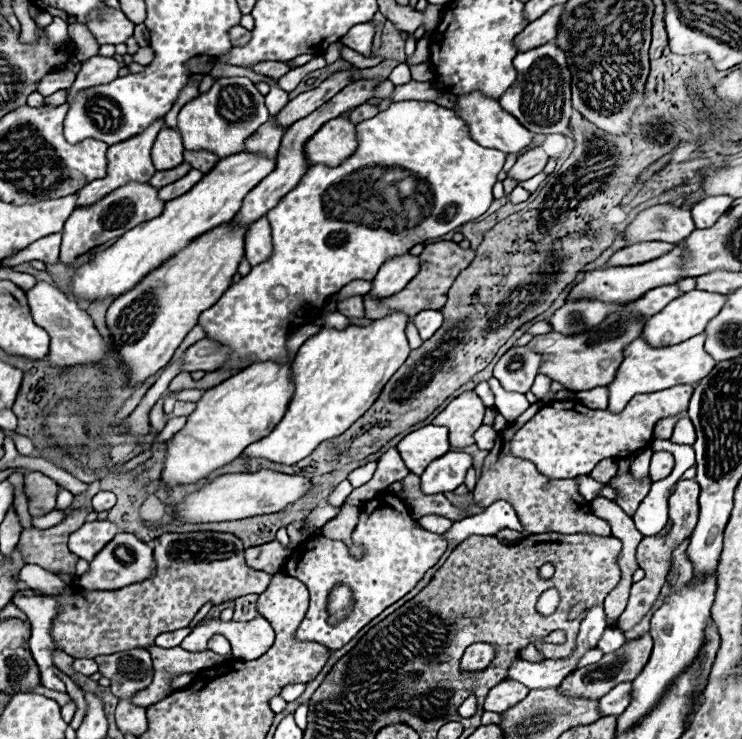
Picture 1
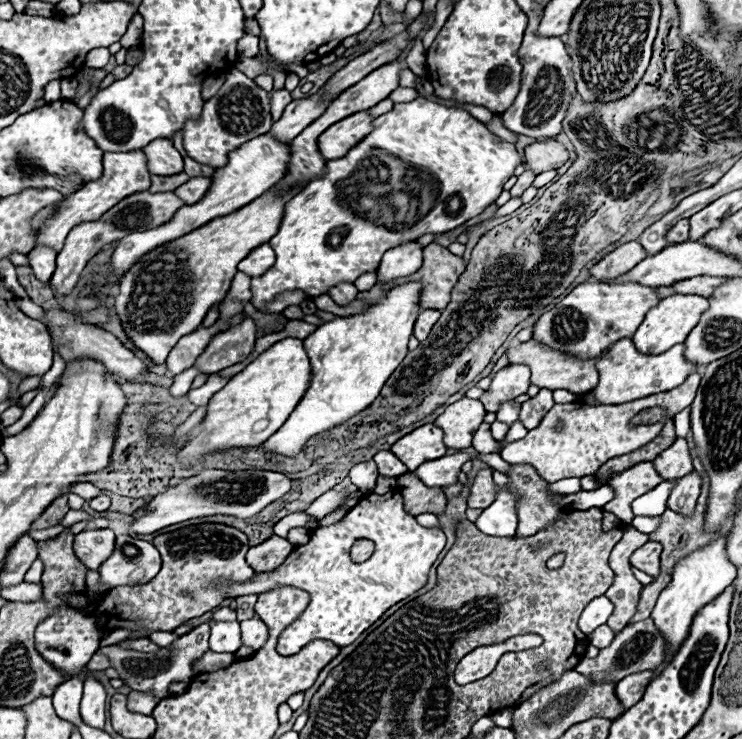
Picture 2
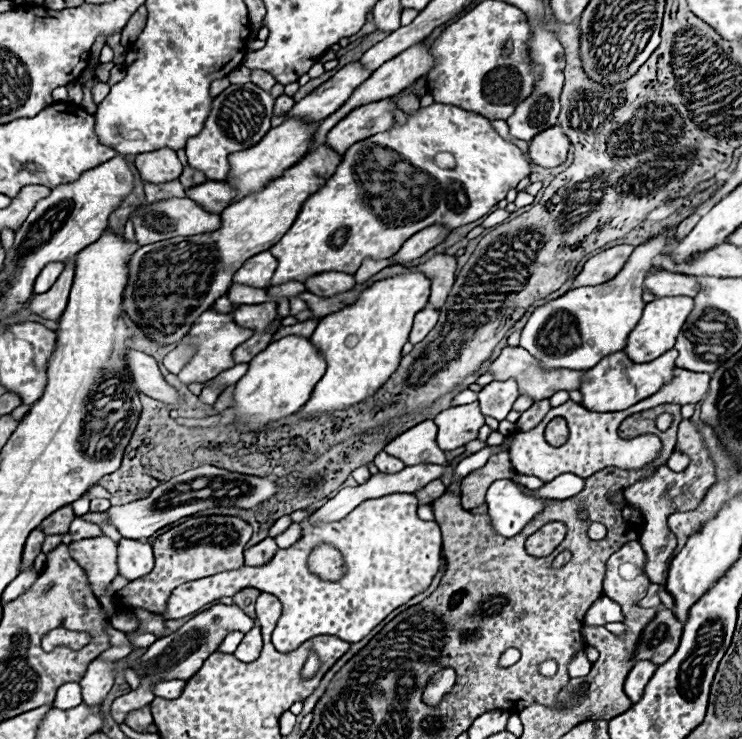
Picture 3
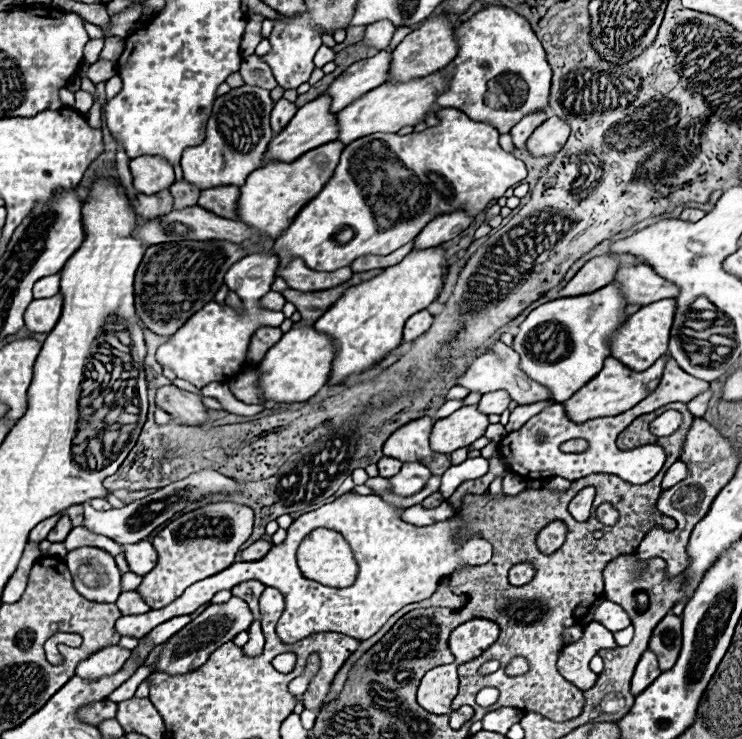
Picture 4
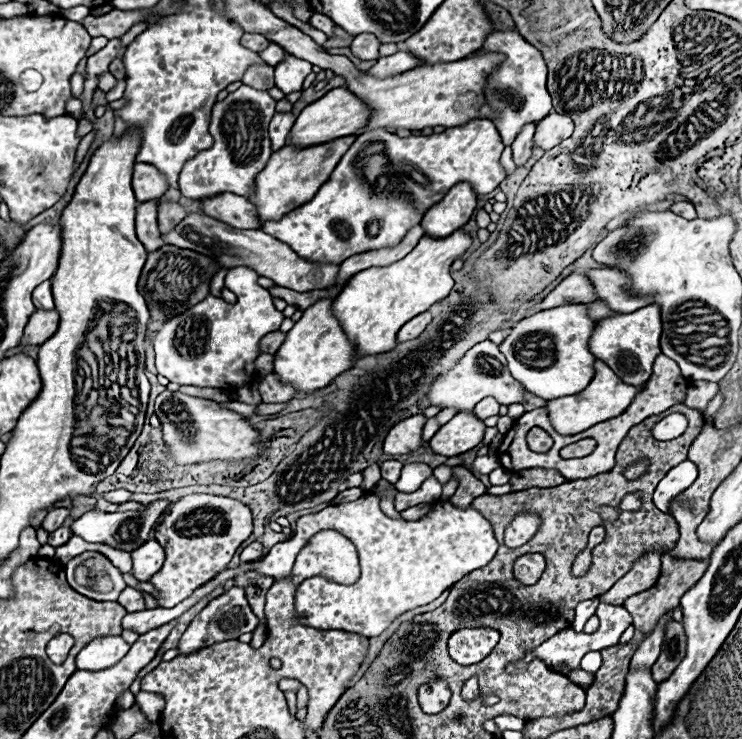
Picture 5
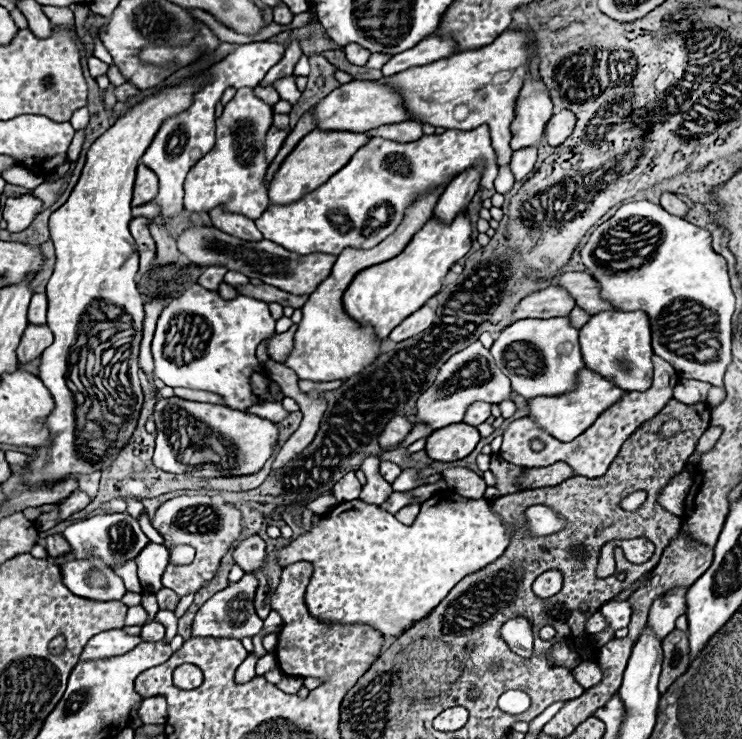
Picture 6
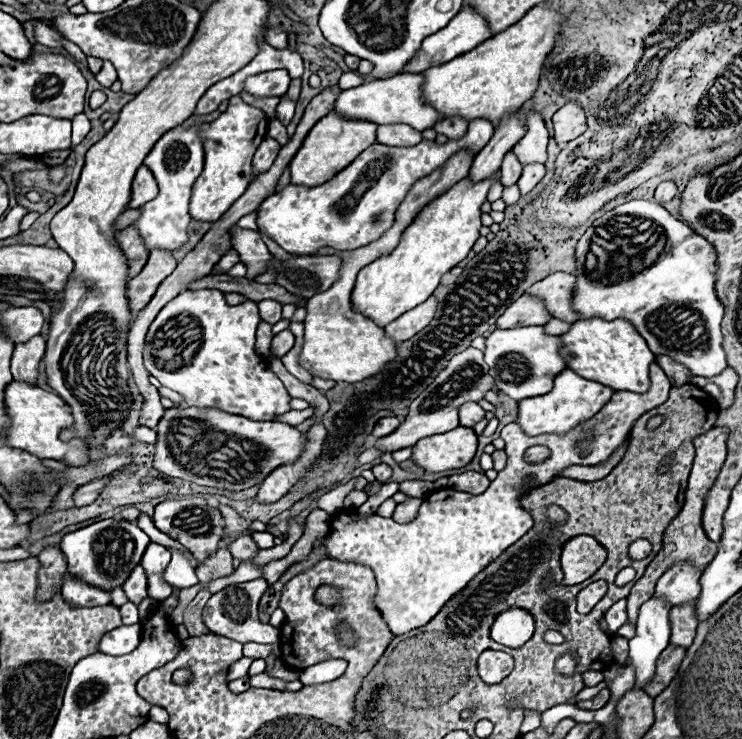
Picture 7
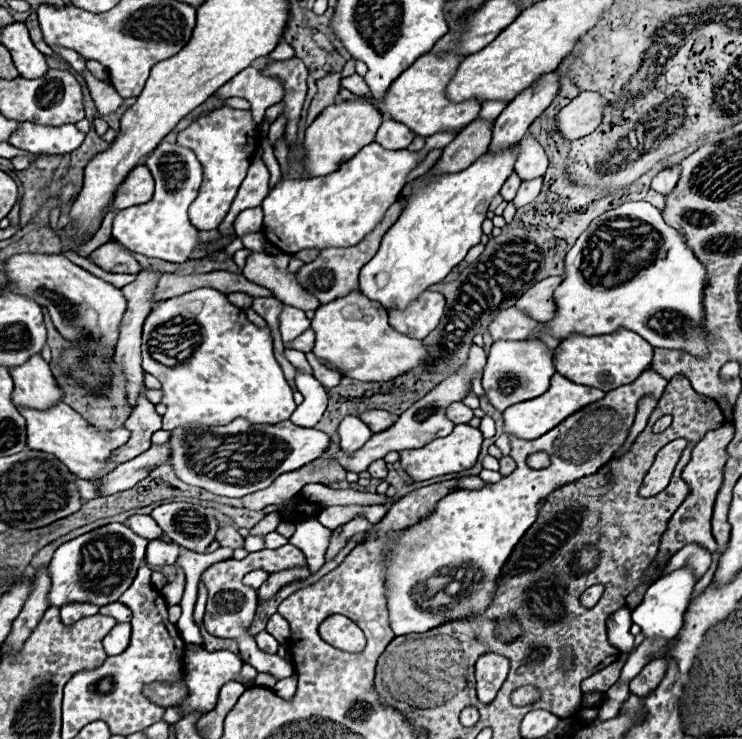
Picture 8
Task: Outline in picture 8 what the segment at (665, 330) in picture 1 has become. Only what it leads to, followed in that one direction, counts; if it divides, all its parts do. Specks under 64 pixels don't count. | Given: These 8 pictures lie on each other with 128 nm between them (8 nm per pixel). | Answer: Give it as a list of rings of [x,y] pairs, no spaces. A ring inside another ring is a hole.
[[[628,330],[590,338],[574,334],[568,340],[560,342],[560,346],[554,352],[556,372],[560,372],[564,378],[576,384],[600,388],[604,392],[610,392],[624,384],[632,384],[648,368],[650,362],[652,362],[652,346],[644,338]]]

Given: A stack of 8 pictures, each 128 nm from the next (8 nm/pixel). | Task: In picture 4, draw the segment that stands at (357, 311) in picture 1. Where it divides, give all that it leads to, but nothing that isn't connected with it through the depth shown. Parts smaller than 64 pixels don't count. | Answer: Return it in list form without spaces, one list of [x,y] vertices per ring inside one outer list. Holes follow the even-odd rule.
[[[292,258],[286,268],[276,268],[276,276],[284,278],[288,288],[300,290],[300,292],[312,292],[312,290],[328,290],[332,286],[338,286],[346,282],[352,276],[350,268],[338,268],[336,272],[312,272],[310,268],[304,268],[302,260]]]

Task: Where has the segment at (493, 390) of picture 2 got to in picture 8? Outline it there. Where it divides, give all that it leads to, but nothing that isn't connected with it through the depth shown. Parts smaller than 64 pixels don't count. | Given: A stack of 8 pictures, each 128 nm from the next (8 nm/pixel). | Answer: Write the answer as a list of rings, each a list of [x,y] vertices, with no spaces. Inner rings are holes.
[[[454,402],[446,408],[446,418],[452,420],[454,424],[466,424],[468,420],[472,420],[472,410],[468,406],[464,406],[462,402]]]

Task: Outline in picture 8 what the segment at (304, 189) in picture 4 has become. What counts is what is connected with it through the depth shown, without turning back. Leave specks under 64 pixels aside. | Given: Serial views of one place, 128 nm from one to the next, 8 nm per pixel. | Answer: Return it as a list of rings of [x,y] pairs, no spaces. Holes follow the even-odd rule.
[[[354,98],[354,100],[342,100],[332,106],[328,106],[306,130],[304,146],[306,146],[306,158],[304,168],[310,172],[310,176],[326,176],[334,172],[344,160],[350,160],[364,144],[374,140],[380,124],[382,124],[380,110],[372,104],[370,98]]]

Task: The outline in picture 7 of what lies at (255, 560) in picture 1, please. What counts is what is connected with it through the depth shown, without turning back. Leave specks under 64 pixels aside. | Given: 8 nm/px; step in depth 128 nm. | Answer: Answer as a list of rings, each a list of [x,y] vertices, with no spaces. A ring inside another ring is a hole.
[[[244,534],[244,536],[238,536],[238,538],[228,546],[228,550],[230,550],[232,556],[238,558],[238,560],[250,560],[250,558],[258,552],[258,546],[254,544],[254,540],[252,540],[248,534]],[[284,556],[282,560],[272,560],[270,564],[266,564],[266,566],[264,566],[264,578],[266,578],[268,586],[272,586],[288,568],[290,568],[290,566],[288,566],[288,562],[286,562],[286,556]]]

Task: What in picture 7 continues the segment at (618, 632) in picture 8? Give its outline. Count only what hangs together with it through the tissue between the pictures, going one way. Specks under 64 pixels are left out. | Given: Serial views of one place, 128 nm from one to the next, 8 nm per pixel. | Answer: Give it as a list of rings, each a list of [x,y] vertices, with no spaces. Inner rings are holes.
[[[618,600],[608,612],[606,612],[606,624],[608,624],[608,632],[612,636],[616,636],[620,624],[626,624],[626,600]]]

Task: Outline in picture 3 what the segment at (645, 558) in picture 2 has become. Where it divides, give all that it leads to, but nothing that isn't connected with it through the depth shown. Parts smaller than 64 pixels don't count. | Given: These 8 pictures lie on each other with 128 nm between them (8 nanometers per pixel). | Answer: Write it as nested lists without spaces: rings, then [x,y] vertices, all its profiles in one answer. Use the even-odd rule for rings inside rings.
[[[682,420],[680,428],[678,428],[678,446],[676,448],[690,458],[690,464],[686,466],[684,472],[676,474],[668,468],[656,468],[650,478],[646,478],[644,482],[636,482],[634,486],[630,486],[624,492],[624,498],[628,500],[628,504],[640,506],[640,510],[646,518],[646,526],[640,536],[640,544],[648,556],[648,564],[644,570],[654,584],[666,584],[668,562],[678,546],[676,536],[668,528],[668,516],[674,512],[690,512],[690,510],[698,508],[698,504],[704,500],[704,496],[716,482],[716,470],[714,470],[714,462],[710,458],[710,450],[704,446],[704,438],[698,432],[698,426],[692,424],[690,420]]]

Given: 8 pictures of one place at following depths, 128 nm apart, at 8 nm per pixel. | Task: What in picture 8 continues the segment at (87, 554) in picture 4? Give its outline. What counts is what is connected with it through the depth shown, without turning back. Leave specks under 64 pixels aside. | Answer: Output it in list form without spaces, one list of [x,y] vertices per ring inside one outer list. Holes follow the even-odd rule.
[[[66,604],[60,608],[60,620],[64,626],[74,624],[80,618],[88,618],[92,614],[98,614],[98,608],[94,604]]]

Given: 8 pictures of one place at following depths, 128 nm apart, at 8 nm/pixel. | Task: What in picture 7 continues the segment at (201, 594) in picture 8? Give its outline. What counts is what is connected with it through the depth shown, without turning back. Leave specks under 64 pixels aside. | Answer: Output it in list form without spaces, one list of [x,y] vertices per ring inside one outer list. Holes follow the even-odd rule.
[[[172,550],[172,560],[168,564],[168,568],[164,570],[164,582],[170,586],[178,586],[178,588],[190,588],[199,583],[194,568],[190,566],[188,558],[182,556],[180,552]]]

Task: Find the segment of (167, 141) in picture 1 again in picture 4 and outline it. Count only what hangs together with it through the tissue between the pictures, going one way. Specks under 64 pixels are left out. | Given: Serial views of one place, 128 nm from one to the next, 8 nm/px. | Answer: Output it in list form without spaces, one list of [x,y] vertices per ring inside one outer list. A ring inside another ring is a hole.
[[[140,156],[130,160],[132,184],[138,194],[160,192],[174,182],[174,168],[158,156]]]

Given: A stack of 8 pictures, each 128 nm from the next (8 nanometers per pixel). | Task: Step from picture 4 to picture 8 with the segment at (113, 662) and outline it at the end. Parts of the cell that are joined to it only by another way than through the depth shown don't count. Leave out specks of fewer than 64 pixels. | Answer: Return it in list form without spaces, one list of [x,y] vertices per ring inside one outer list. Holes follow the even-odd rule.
[[[116,624],[110,634],[104,638],[104,650],[108,656],[116,656],[120,652],[124,652],[128,648],[128,640],[130,640],[130,624]]]

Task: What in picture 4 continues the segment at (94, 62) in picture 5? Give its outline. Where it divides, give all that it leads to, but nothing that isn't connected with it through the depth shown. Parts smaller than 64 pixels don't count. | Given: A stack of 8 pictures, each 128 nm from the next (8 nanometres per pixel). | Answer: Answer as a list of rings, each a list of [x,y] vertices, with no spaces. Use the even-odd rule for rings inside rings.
[[[112,36],[112,38],[106,38],[104,42],[104,50],[100,54],[100,60],[112,60],[116,62],[124,52],[124,38],[118,38],[118,36]],[[83,90],[75,92],[74,95],[74,108],[76,108],[80,114],[88,114],[88,110],[90,110],[90,108],[92,108],[92,104],[94,104],[94,96]]]

